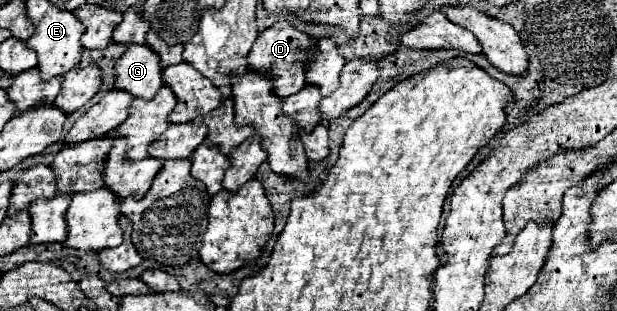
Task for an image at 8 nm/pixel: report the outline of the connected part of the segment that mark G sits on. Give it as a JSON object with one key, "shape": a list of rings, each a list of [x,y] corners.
{"shape":[[[133,44],[115,62],[115,90],[151,100],[161,88],[161,72],[159,56],[145,44]]]}

